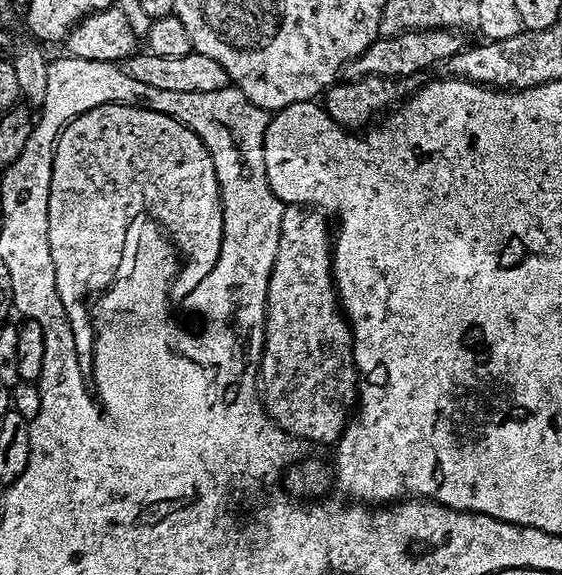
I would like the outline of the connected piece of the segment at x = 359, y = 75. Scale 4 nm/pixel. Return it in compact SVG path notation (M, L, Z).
M437 27L427 31L406 31L403 35L380 37L360 57L346 64L344 75L347 80L362 79L365 75L382 75L385 79L402 81L405 75L414 75L417 71L426 71L429 67L445 64L457 51L463 50L464 42L457 30Z

